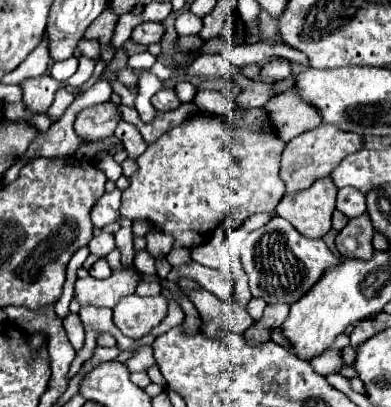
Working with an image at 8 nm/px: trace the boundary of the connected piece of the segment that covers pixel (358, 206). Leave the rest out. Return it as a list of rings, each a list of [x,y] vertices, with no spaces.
[[[352,186],[340,188],[338,190],[338,204],[336,204],[336,208],[346,218],[356,218],[356,216],[366,212],[366,196],[360,190],[352,188]]]

